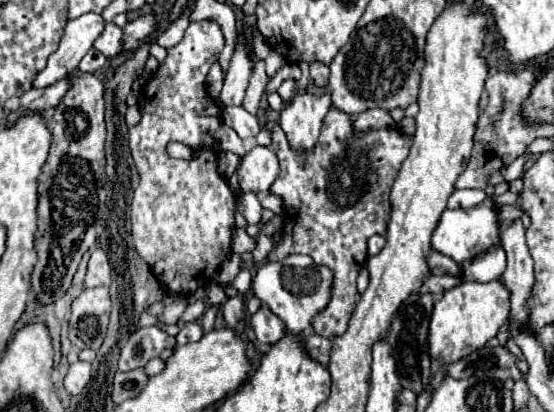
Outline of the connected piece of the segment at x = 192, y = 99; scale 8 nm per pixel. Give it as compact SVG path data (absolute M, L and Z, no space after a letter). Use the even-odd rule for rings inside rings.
M203 19L203 21L195 21L187 27L185 31L185 37L181 39L181 43L177 43L175 47L167 49L167 59L165 63L157 69L157 73L153 75L153 79L145 85L143 93L141 93L141 99L139 99L139 105L141 105L141 121L129 129L129 147L131 147L131 155L133 155L133 161L137 165L137 171L141 175L141 183L139 187L135 189L135 195L133 195L133 203L131 203L131 223L133 223L133 241L135 241L135 249L139 253L139 257L149 263L151 271L155 275L161 275L161 283L163 287L171 289L171 291L179 291L179 293L189 293L189 291L195 291L199 287L199 283L209 283L209 281L215 281L215 275L217 275L217 267L231 255L231 239L233 239L233 229L235 229L235 193L231 191L229 183L217 173L217 147L215 147L215 129L221 125L221 121L217 117L201 117L201 111L207 103L207 89L205 89L205 77L207 77L207 71L209 67L219 59L219 53L221 53L221 47L225 45L225 39L223 39L223 33L221 33L221 27L217 25L217 21L211 21L211 19ZM169 141L179 141L179 143L185 143L189 147L193 147L193 151L197 153L195 159L191 161L183 161L183 159L173 159L167 155L165 151L165 145Z

